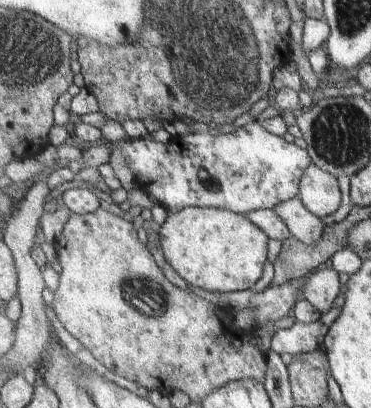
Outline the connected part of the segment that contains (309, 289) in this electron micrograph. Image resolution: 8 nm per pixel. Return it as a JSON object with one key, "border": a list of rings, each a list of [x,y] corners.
{"border":[[[334,267],[315,270],[303,282],[304,297],[323,314],[332,311],[331,305],[333,305],[333,301],[339,297],[339,293],[343,293],[341,289],[345,289],[345,278]]]}

